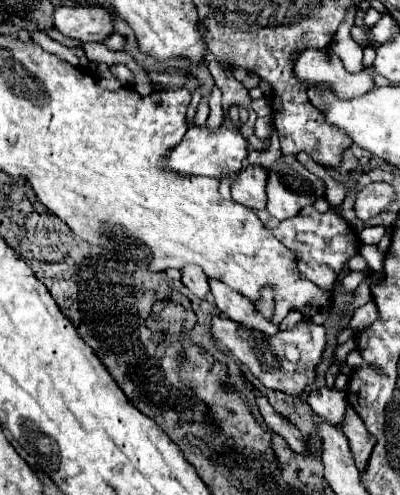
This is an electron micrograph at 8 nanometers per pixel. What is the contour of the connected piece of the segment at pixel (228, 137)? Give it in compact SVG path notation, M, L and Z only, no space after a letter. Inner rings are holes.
M223 114L221 126L217 130L209 130L207 126L191 126L185 134L185 140L169 152L165 158L165 166L179 172L179 174L193 174L193 176L209 176L209 178L223 178L239 172L247 160L247 138L241 134L239 126L233 124L229 114Z

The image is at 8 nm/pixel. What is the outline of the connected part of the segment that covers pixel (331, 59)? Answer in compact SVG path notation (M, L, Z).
M307 49L303 51L295 62L294 72L299 80L305 82L323 82L329 90L343 100L357 98L367 94L375 82L367 70L351 74L343 68L341 60L331 50L317 51Z

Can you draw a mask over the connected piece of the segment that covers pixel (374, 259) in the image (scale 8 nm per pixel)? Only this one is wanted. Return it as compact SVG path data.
M361 246L361 250L359 250L359 254L367 260L367 264L375 270L375 272L379 272L379 270L383 270L383 252L379 252L379 248L377 246Z

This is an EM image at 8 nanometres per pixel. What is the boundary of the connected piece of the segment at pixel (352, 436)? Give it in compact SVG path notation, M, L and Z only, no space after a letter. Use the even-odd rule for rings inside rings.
M347 410L341 430L348 438L349 446L359 472L365 472L369 456L371 456L371 450L375 446L375 438L369 434L365 424L359 420L355 410Z

